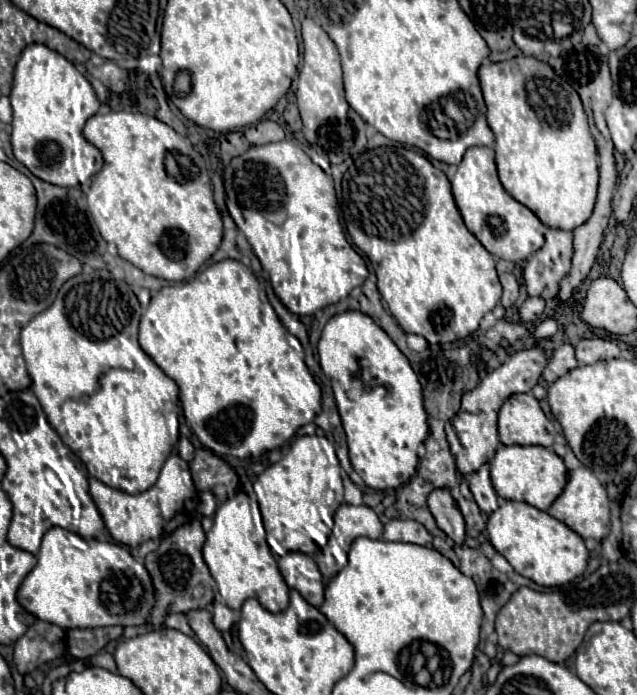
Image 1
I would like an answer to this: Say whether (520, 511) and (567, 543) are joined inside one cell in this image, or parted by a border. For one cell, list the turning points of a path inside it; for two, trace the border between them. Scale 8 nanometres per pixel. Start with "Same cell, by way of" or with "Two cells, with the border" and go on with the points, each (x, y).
Same cell, by way of (536, 526), (545, 533)

